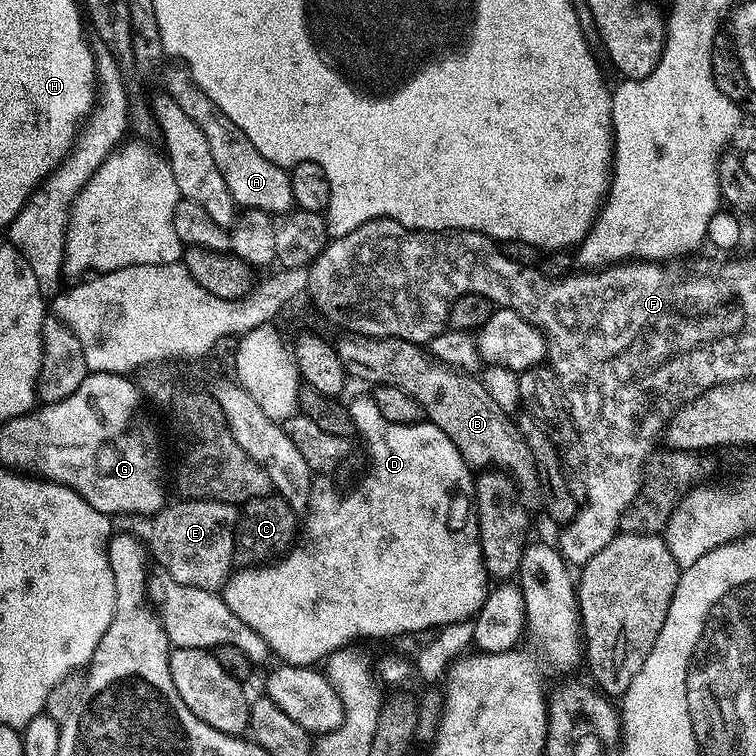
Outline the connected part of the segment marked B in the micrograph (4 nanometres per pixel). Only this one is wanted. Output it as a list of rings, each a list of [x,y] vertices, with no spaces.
[[[352,334],[338,344],[340,360],[349,377],[369,380],[369,385],[385,384],[406,390],[418,406],[422,406],[427,423],[438,426],[458,450],[472,470],[499,470],[514,481],[516,491],[525,505],[541,499],[540,479],[534,466],[534,454],[520,436],[519,427],[508,421],[500,404],[488,393],[488,388],[475,375],[459,372],[435,360],[427,347],[398,338]]]

